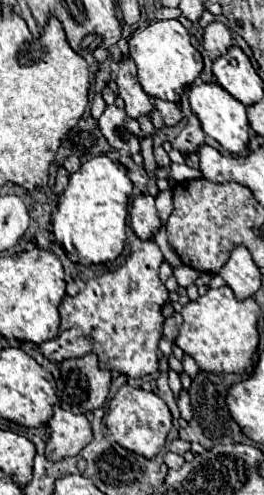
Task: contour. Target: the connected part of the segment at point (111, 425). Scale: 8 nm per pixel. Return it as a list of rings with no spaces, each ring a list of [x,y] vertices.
[[[126,383],[118,389],[114,399],[108,403],[108,407],[110,409],[104,417],[104,423],[106,423],[110,437],[116,443],[120,443],[128,451],[138,453],[146,459],[152,459],[160,453],[160,449],[164,447],[164,441],[168,437],[168,431],[172,429],[172,415],[170,415],[168,405],[156,393],[144,391],[140,387],[132,387]]]

